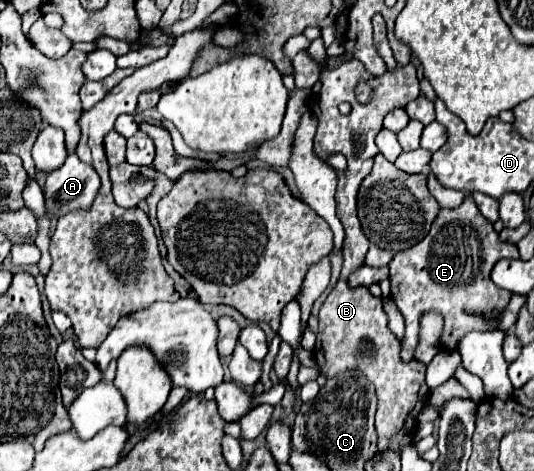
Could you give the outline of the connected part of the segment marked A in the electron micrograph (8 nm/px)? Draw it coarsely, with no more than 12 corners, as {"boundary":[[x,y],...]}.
{"boundary":[[72,153],[46,177],[52,221],[94,201],[100,177]]}

